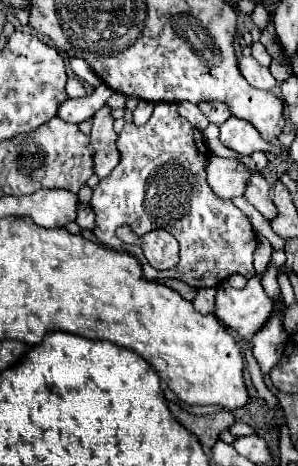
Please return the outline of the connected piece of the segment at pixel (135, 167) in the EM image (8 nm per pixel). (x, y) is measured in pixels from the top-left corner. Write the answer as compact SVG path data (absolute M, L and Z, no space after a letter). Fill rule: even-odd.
M159 102L155 104L155 110L149 118L147 124L137 126L133 122L127 122L117 138L117 148L121 152L121 160L117 164L117 168L99 182L99 186L93 190L93 198L91 198L91 208L95 210L97 216L97 226L93 230L93 234L99 238L101 244L113 248L113 250L121 250L121 252L129 252L131 256L135 256L143 268L143 276L147 280L163 280L163 278L177 278L183 280L185 284L193 286L193 288L203 288L203 286L217 286L221 284L227 276L231 274L241 274L245 278L253 278L255 270L253 270L253 252L257 248L257 236L253 232L253 226L249 222L249 218L231 204L231 200L221 200L213 194L213 190L209 188L207 180L205 180L205 166L207 166L207 156L209 150L205 146L203 134L191 126L185 118L179 116L177 112L177 104L169 104L169 102ZM119 226L129 226L137 236L145 236L151 230L163 228L167 232L171 232L181 248L181 260L175 268L171 270L155 270L147 258L143 256L143 250L139 246L127 246L125 242L121 242L115 234L115 230Z

